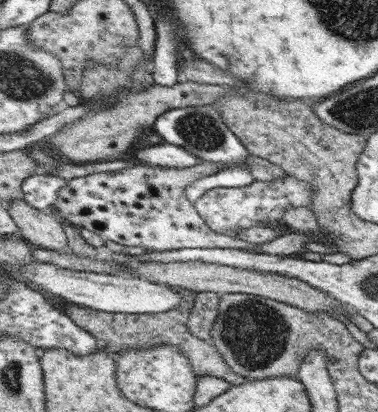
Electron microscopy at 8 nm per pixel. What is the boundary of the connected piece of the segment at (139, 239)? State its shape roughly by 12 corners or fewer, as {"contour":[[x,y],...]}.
{"contour":[[136,163],[67,180],[51,211],[155,255],[253,251],[213,231],[185,186],[216,174]]}

